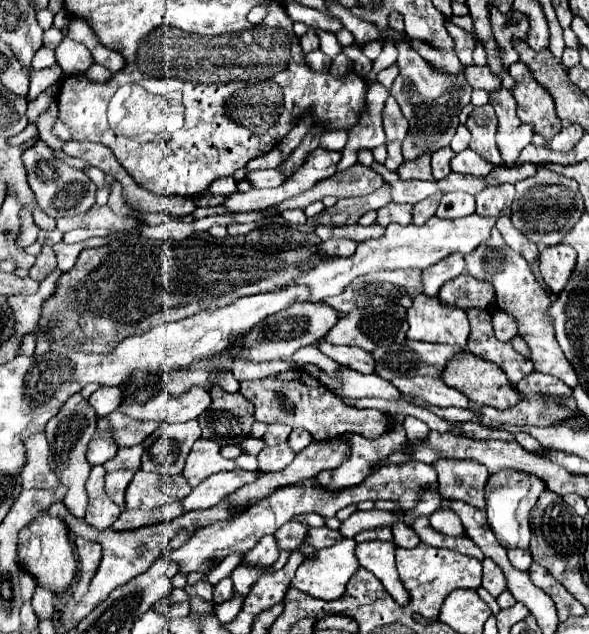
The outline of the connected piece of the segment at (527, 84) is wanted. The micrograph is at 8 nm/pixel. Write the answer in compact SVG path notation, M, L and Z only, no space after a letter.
M522 61L510 65L510 73L516 79L516 87L512 91L518 101L518 117L534 125L534 131L546 139L560 133L562 125L556 117L556 105L552 95L532 77L532 71Z

